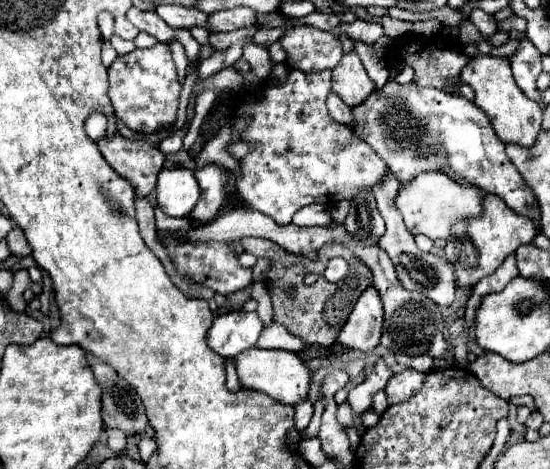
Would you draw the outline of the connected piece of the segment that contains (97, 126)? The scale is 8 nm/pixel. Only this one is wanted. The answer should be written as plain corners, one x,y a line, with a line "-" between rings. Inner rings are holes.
97,111
91,113
91,115
87,117
87,121
85,121
87,137
89,137
93,143
97,143
99,139
105,137
105,125
107,125
107,119
105,119
103,113
97,113

